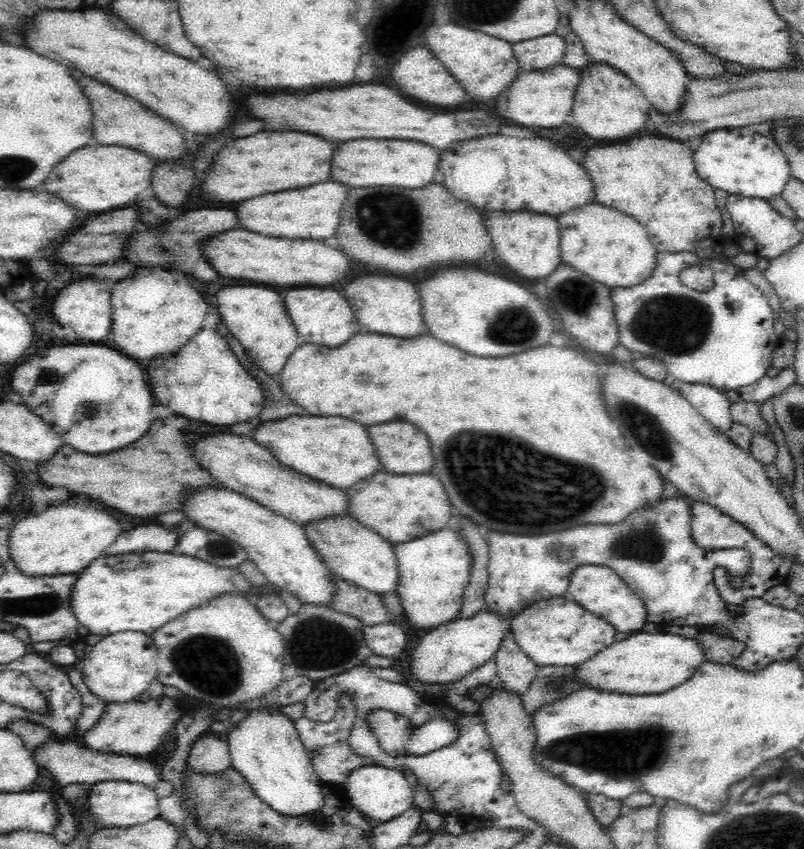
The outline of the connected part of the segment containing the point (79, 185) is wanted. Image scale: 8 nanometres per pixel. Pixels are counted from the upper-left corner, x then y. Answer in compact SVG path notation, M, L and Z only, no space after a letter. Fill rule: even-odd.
M100 144L86 146L66 156L66 160L54 168L44 186L48 192L58 192L60 198L68 200L82 212L108 212L112 208L133 206L132 202L136 202L138 194L150 188L154 166L156 161L132 148Z

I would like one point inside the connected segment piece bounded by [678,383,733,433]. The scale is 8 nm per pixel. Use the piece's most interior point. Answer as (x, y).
(712, 403)

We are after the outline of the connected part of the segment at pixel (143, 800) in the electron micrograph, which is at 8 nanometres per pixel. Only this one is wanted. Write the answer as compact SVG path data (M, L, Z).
M106 780L95 783L88 794L87 804L95 817L103 827L123 828L146 824L150 820L159 818L159 798L154 789L142 784L128 783L124 780Z

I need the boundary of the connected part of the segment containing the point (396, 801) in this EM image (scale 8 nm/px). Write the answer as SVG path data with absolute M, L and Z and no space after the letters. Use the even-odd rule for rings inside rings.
M382 766L356 768L350 772L350 776L343 784L350 805L362 815L374 819L376 824L389 823L413 806L412 784L406 780L400 769L388 769Z

